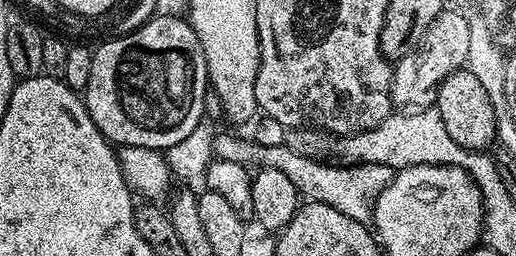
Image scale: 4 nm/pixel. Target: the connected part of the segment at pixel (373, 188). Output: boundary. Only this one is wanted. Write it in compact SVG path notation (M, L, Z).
M214 132L212 139L212 153L216 159L231 159L231 163L239 163L252 170L275 167L287 175L291 183L295 184L298 194L308 200L327 203L348 218L356 222L370 224L373 218L373 205L378 195L389 185L394 170L382 164L357 164L340 166L336 163L316 161L311 157L301 156L291 151L289 145L260 145L239 137L233 133Z

